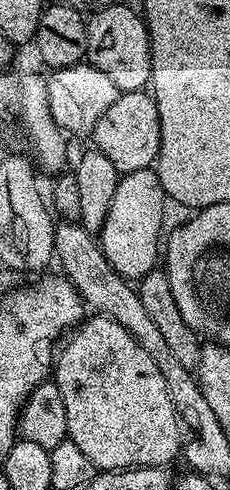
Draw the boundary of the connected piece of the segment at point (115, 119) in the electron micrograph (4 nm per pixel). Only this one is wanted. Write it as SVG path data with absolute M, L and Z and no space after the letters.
M146 90L123 92L118 95L116 102L112 102L112 106L108 106L108 110L104 110L104 114L100 114L100 118L93 121L93 136L93 147L102 152L104 158L111 160L112 166L116 166L118 173L125 174L151 167L157 161L158 151L160 150L160 110L156 110L153 95Z

